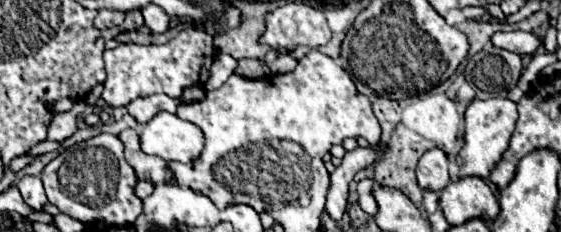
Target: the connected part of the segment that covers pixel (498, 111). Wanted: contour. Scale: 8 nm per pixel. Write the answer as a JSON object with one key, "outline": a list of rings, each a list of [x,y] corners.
{"outline":[[[491,98],[491,100],[473,100],[465,110],[465,146],[455,156],[459,166],[459,176],[477,176],[487,180],[491,170],[501,162],[503,152],[509,146],[511,132],[517,122],[517,106],[507,98]]]}

